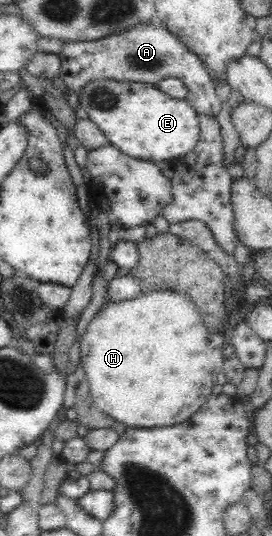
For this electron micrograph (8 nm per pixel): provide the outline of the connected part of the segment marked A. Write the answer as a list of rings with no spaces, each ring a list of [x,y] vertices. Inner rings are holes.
[[[158,17],[131,28],[110,34],[103,39],[88,41],[64,41],[57,82],[71,88],[75,94],[91,80],[113,79],[156,85],[160,80],[173,77],[181,80],[188,90],[186,101],[201,114],[218,116],[222,109],[222,97],[216,92],[211,75],[201,61],[177,38]]]

